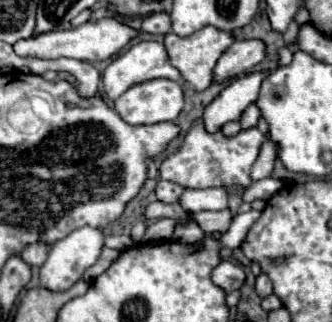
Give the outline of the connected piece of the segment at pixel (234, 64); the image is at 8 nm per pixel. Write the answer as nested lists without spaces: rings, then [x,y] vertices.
[[[241,39],[235,41],[219,59],[215,67],[215,81],[233,79],[241,73],[247,73],[253,65],[265,59],[265,43],[261,39]]]

